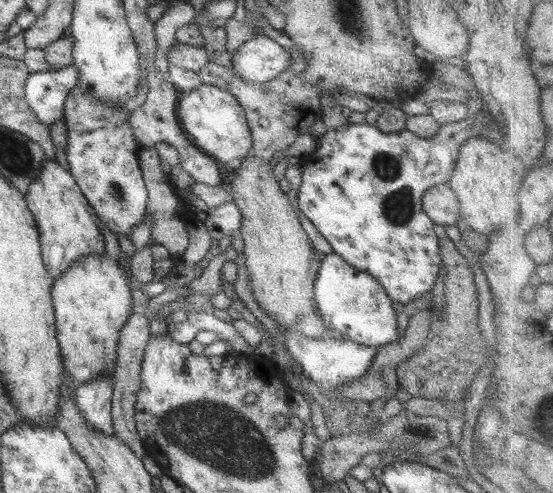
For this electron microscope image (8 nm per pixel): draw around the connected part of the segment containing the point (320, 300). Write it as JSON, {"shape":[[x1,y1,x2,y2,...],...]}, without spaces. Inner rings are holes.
{"shape":[[334,253,324,256,318,270,314,301,327,329,337,330,343,338,363,346,382,347,398,340,399,322,391,305,393,300,373,276,357,270]]}

